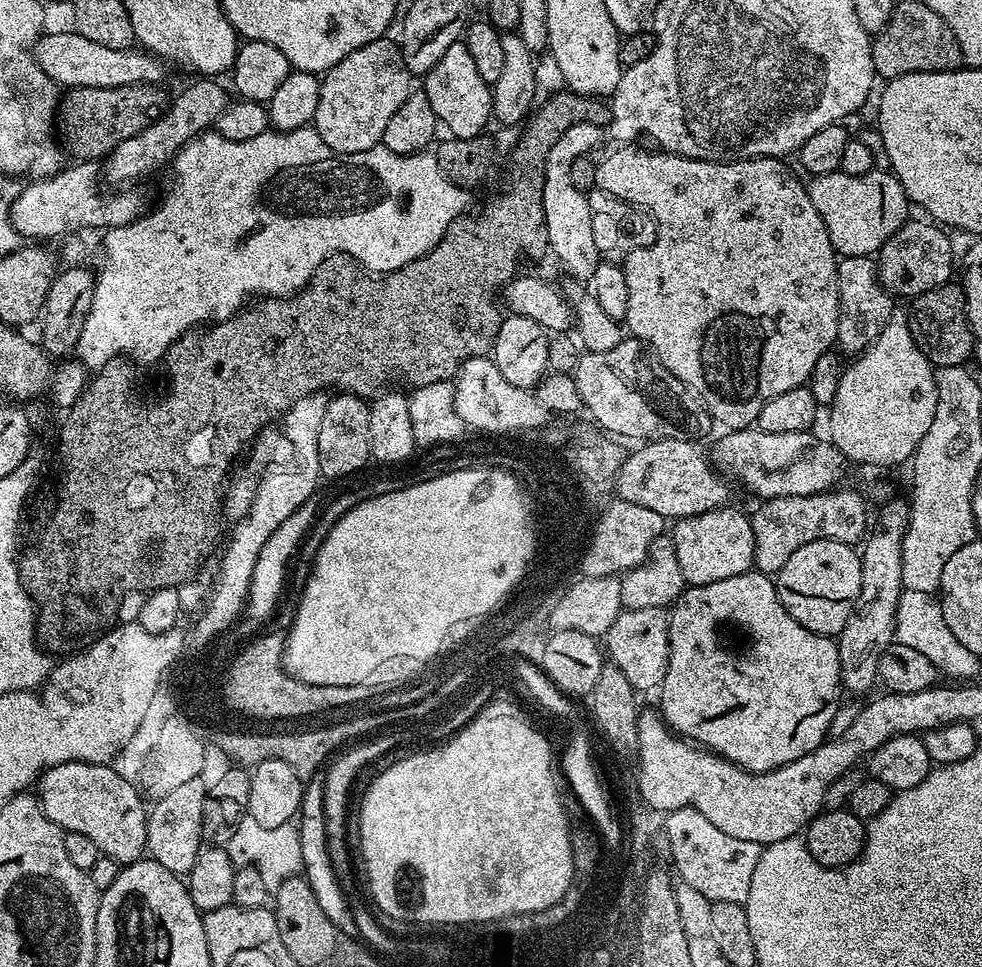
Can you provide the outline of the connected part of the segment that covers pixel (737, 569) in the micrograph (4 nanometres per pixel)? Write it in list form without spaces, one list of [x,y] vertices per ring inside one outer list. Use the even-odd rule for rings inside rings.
[[[721,506],[704,512],[701,516],[685,516],[671,525],[670,539],[672,549],[676,552],[678,566],[682,566],[682,574],[689,585],[722,582],[722,578],[734,578],[743,572],[751,572],[754,568],[754,530],[751,519],[743,516],[733,506]]]

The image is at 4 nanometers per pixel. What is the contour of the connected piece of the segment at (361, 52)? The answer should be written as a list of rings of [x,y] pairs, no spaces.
[[[388,39],[375,40],[346,54],[342,62],[338,62],[333,68],[323,73],[314,127],[322,138],[322,142],[326,142],[326,146],[330,146],[332,152],[358,154],[377,147],[383,141],[386,125],[389,124],[390,117],[394,115],[394,110],[398,110],[398,106],[408,97],[410,91],[408,67],[404,64],[397,41]]]

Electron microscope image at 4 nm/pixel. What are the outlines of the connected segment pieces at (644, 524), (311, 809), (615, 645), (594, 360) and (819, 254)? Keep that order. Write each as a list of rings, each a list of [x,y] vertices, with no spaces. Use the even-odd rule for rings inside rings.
[[[619,498],[613,499],[613,501],[613,504],[597,518],[596,525],[592,524],[590,528],[591,540],[588,545],[591,552],[586,553],[587,559],[585,560],[588,577],[607,576],[612,578],[617,574],[627,572],[644,559],[648,549],[652,547],[652,543],[661,539],[666,532],[666,517],[662,514],[658,514],[654,510],[646,510],[646,506],[634,506],[634,502],[626,502]]]
[[[319,771],[313,774],[308,781],[305,781],[304,794],[300,803],[298,813],[298,827],[302,846],[303,873],[311,884],[314,896],[322,907],[330,922],[335,926],[339,935],[344,938],[357,937],[357,927],[354,925],[353,916],[349,912],[345,896],[338,886],[333,866],[330,862],[328,852],[327,832],[325,830],[324,816],[324,784],[327,773]]]
[[[624,608],[617,612],[612,625],[608,627],[606,656],[618,670],[626,676],[636,690],[642,688],[655,689],[664,683],[664,675],[668,669],[670,658],[670,638],[668,637],[669,613],[663,608],[650,610],[630,610]]]
[[[584,352],[580,357],[580,361],[574,366],[574,379],[578,386],[578,394],[580,395],[581,405],[601,424],[605,433],[611,434],[613,437],[622,438],[620,436],[629,436],[635,442],[647,442],[649,440],[688,440],[688,434],[684,434],[682,430],[674,428],[672,424],[668,424],[664,418],[660,418],[656,412],[652,414],[644,402],[638,400],[638,396],[634,396],[620,380],[618,376],[612,372],[612,368],[608,366],[610,362],[602,362],[602,354],[600,352]]]
[[[620,146],[617,152],[612,152],[600,165],[596,168],[596,182],[595,187],[606,194],[613,195],[614,198],[626,200],[632,205],[636,205],[648,214],[654,221],[655,237],[651,243],[647,243],[641,247],[634,249],[632,253],[624,260],[622,267],[626,274],[626,287],[630,290],[630,307],[626,310],[626,328],[628,327],[633,337],[638,340],[647,342],[656,357],[666,366],[666,370],[670,370],[680,379],[683,384],[687,384],[693,392],[703,394],[705,397],[717,396],[720,400],[748,400],[755,394],[759,388],[764,388],[763,395],[765,397],[777,396],[791,388],[803,388],[808,383],[808,379],[812,376],[814,370],[814,362],[818,362],[820,355],[829,351],[833,347],[836,335],[838,334],[838,314],[840,313],[840,292],[836,288],[836,262],[838,253],[832,249],[830,236],[826,230],[826,226],[822,222],[822,218],[818,214],[818,210],[814,210],[814,202],[810,202],[808,197],[808,189],[800,180],[787,168],[783,159],[774,156],[759,156],[753,160],[695,160],[694,158],[686,158],[680,156],[677,152],[666,152],[663,150],[652,150],[656,152],[647,152],[644,148],[636,148],[640,146]]]

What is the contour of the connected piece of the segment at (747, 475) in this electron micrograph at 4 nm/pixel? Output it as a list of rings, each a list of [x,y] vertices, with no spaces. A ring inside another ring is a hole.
[[[755,426],[728,430],[713,446],[712,452],[710,448],[710,456],[716,459],[715,467],[725,477],[733,476],[741,480],[746,487],[753,488],[760,498],[809,496],[837,487],[841,483],[840,471],[846,467],[839,450],[827,439],[819,440],[814,433],[809,430],[794,434],[770,434]]]

